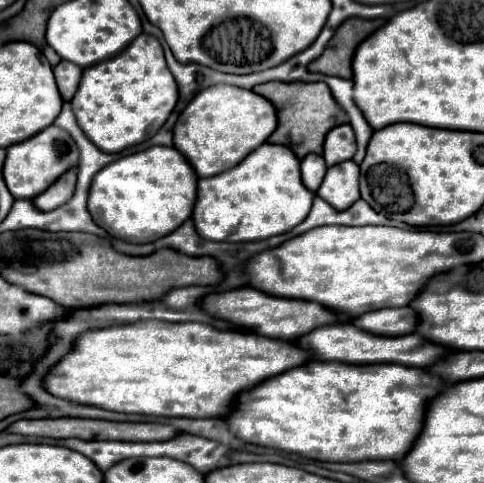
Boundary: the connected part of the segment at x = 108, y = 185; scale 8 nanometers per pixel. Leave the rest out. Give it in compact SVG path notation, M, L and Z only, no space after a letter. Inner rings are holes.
M153 146L145 152L125 156L107 164L95 174L89 190L89 214L109 236L147 244L171 234L193 210L197 194L197 174L175 148Z

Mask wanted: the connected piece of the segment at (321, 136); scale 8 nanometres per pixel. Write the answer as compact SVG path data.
M265 82L265 84L257 84L253 88L255 94L261 94L263 98L271 100L275 110L279 112L279 116L289 116L285 118L285 126L279 126L275 130L275 134L269 136L267 142L271 144L283 144L283 146L289 146L297 158L305 158L307 154L315 152L315 154L321 154L323 152L323 140L325 140L325 134L333 128L333 126L339 126L339 124L345 124L347 118L345 118L345 112L337 106L337 102L333 100L327 84L323 82L315 82L315 84L305 84L305 82Z

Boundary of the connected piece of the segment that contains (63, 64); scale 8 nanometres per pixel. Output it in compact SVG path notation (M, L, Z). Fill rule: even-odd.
M61 60L55 68L53 68L53 74L55 74L55 80L57 80L57 88L63 96L63 100L71 100L75 96L75 90L79 86L79 80L81 80L81 68L75 66L73 62L67 62L67 60Z

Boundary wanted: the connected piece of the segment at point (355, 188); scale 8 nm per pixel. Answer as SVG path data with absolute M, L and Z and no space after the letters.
M353 160L331 166L317 190L317 196L321 196L335 210L347 210L359 200L359 166Z

